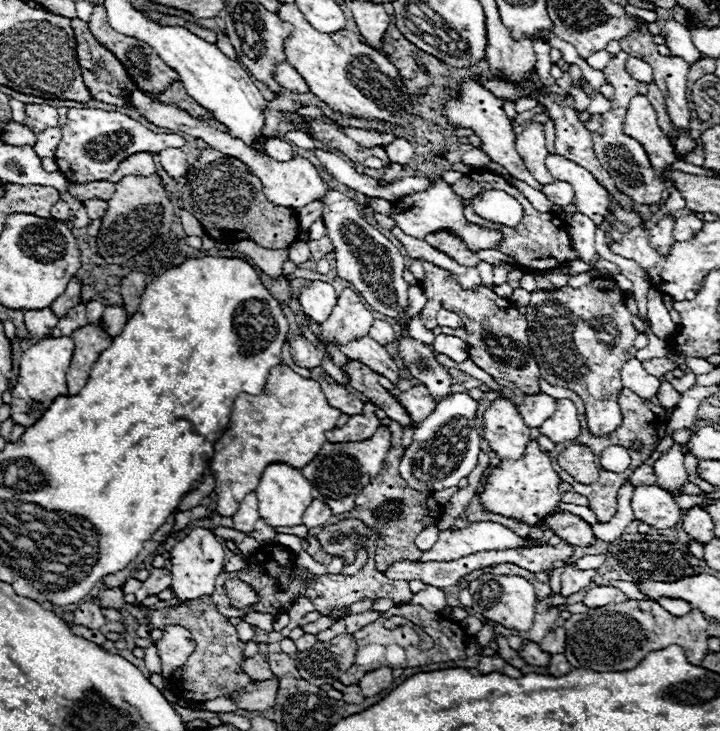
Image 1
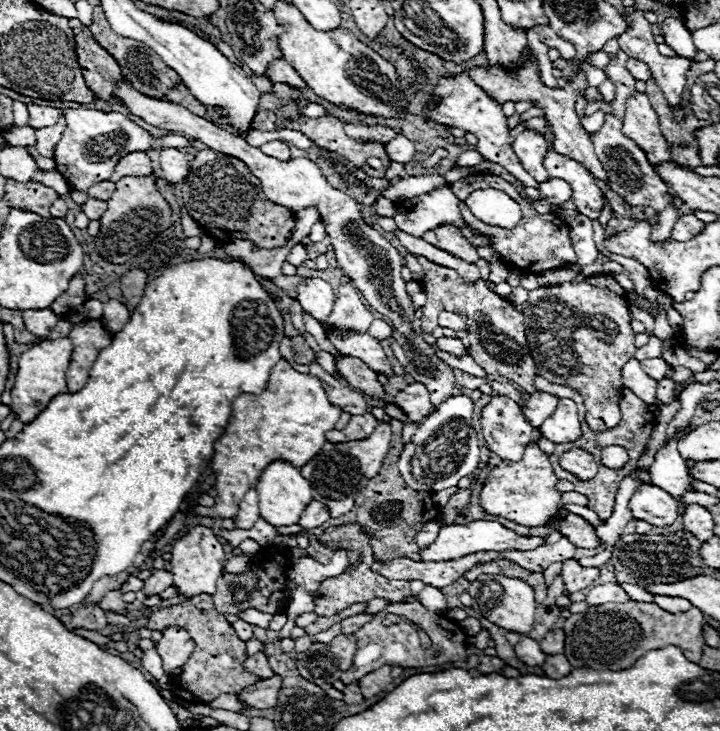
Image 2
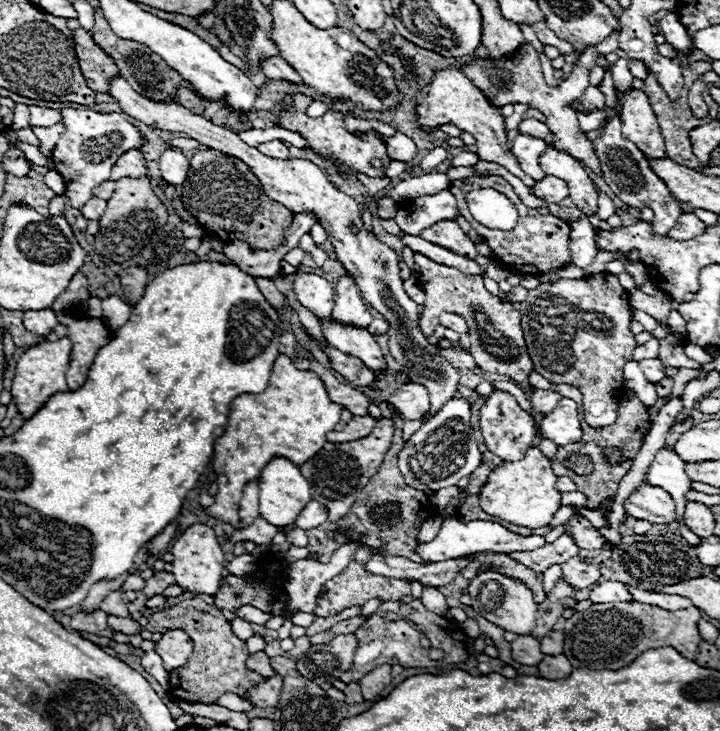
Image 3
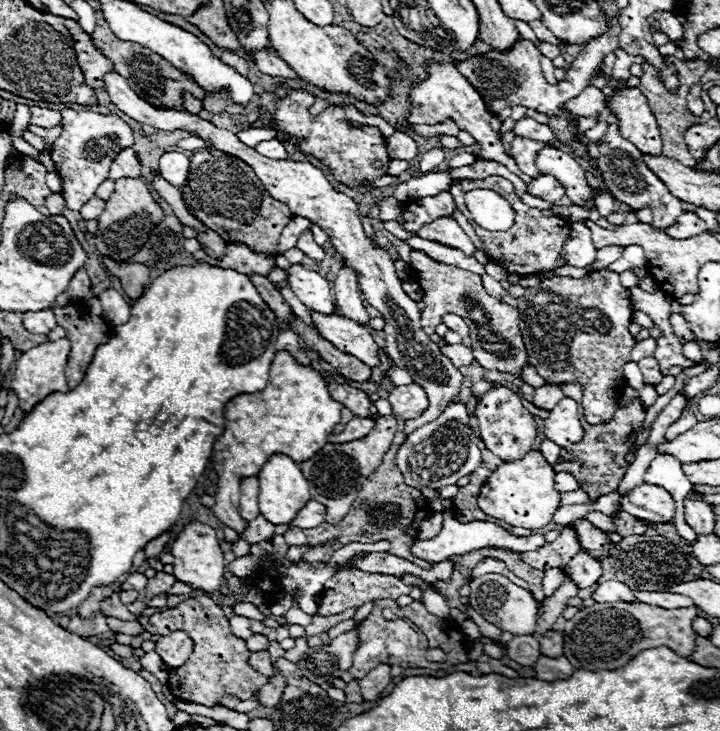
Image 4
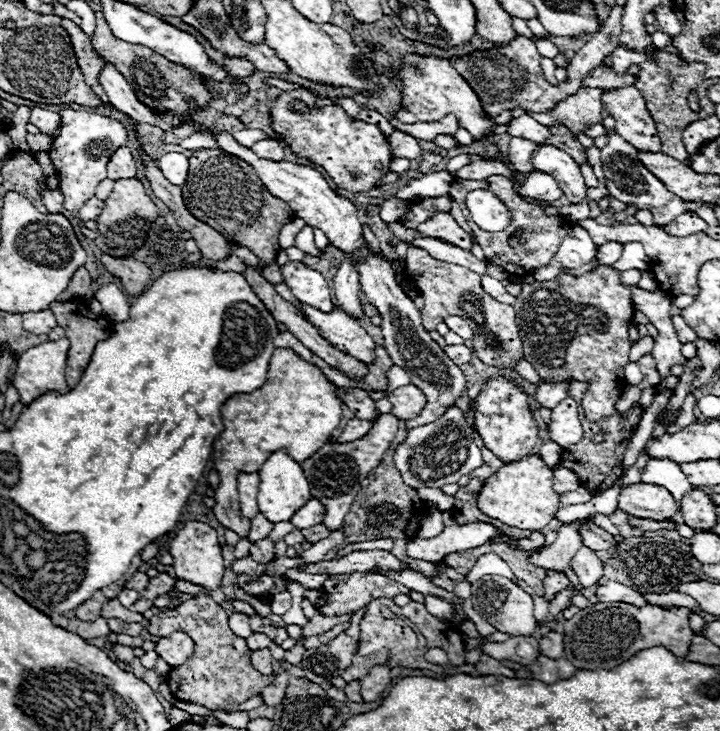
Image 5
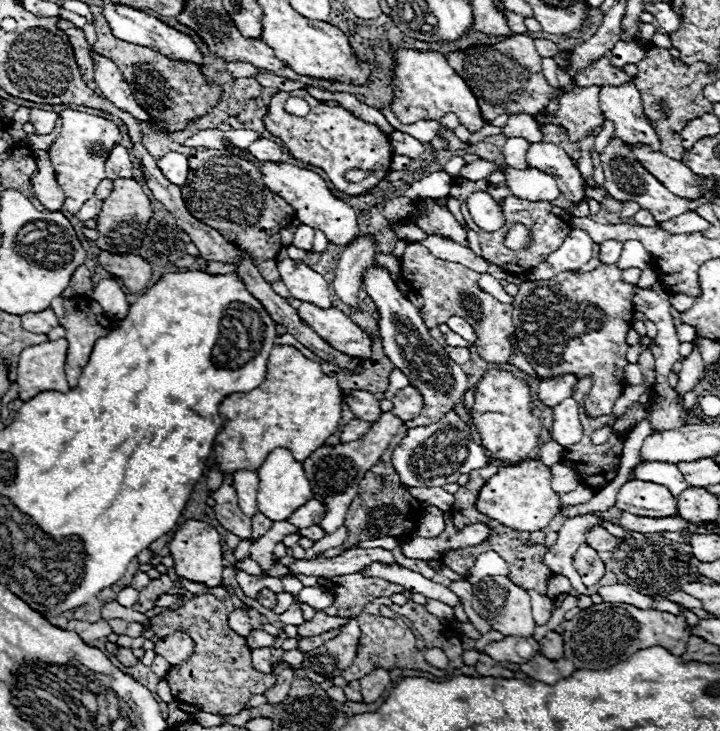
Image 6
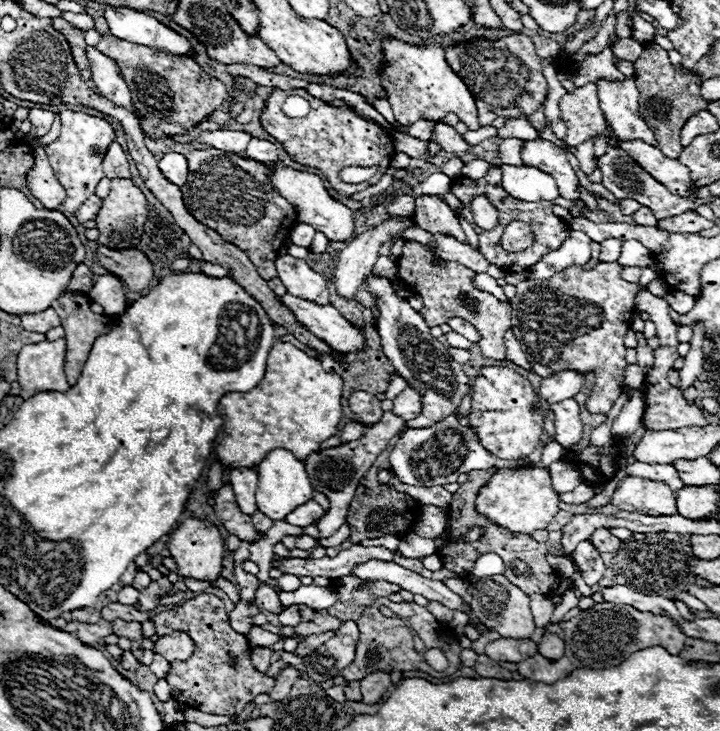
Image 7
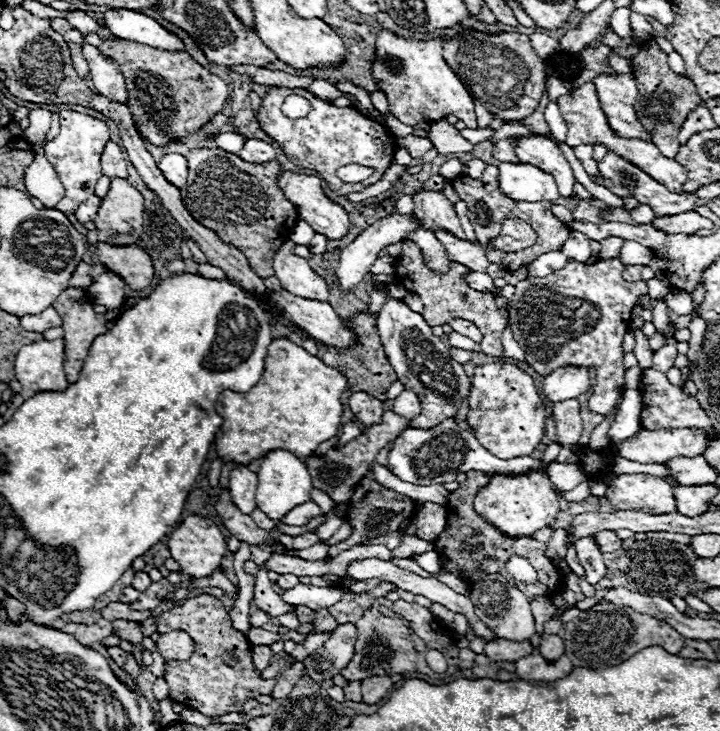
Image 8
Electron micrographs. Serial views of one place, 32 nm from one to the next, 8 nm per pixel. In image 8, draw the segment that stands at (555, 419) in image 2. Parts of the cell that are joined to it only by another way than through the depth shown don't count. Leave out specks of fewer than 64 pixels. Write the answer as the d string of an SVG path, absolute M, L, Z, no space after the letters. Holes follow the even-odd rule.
M574 398L552 404L552 414L556 422L558 442L562 446L572 446L580 440L582 434L582 420L580 420L580 406Z

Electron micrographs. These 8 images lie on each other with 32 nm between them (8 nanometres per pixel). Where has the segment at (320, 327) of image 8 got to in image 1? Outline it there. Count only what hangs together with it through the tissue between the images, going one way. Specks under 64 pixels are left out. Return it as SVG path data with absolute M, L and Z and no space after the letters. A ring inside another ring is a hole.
M370 336L360 338L360 340L356 340L356 342L350 342L348 346L342 346L340 350L342 350L348 358L358 360L360 364L364 364L364 366L368 366L370 370L374 370L376 374L386 376L392 384L398 384L400 372L398 372L396 362L390 358L390 354L386 352L386 348L380 346L374 338L370 338Z

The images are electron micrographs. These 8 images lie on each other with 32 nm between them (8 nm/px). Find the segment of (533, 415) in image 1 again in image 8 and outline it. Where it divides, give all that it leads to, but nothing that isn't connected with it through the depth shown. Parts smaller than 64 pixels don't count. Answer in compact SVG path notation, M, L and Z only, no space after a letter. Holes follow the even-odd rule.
M564 368L554 370L554 374L546 376L542 382L542 394L548 402L562 402L566 398L576 398L578 394L586 392L590 386L588 370L582 368Z

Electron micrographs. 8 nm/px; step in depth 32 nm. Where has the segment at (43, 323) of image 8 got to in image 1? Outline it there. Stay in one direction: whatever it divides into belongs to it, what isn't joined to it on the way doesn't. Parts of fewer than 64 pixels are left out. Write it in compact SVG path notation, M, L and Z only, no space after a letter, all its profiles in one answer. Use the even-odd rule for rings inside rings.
M50 308L44 310L26 310L24 312L24 322L26 322L26 330L34 336L48 336L54 326L58 324L58 316L54 316L54 312Z

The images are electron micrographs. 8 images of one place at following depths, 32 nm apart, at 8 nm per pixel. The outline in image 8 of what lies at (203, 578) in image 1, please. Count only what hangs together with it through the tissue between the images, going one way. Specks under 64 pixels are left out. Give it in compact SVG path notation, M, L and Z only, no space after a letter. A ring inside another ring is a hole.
M188 516L184 522L170 534L168 548L172 558L180 564L180 572L192 578L206 578L212 576L216 568L220 568L220 562L226 552L226 540L220 532L220 528L206 518L200 516Z

